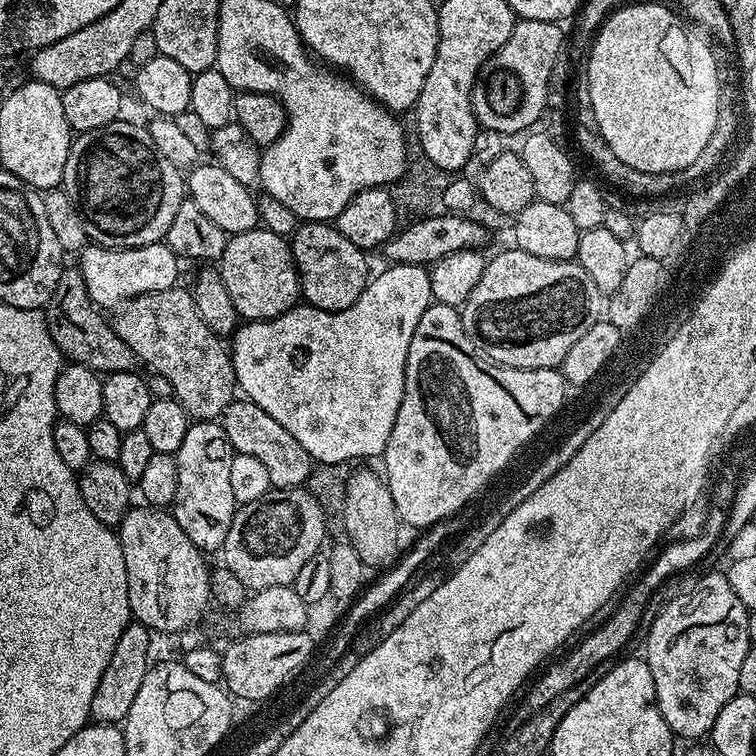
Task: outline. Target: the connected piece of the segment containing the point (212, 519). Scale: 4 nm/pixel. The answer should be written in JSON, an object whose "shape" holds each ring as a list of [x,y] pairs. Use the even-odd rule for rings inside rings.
{"shape":[[[196,422],[189,427],[182,446],[174,453],[178,462],[174,515],[182,530],[201,550],[219,549],[223,545],[232,515],[238,507],[228,476],[230,449],[224,444],[225,436],[219,423]]]}

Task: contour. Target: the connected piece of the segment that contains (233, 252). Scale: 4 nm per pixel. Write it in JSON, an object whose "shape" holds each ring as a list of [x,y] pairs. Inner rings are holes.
{"shape":[[[257,226],[229,235],[218,261],[226,294],[234,302],[237,317],[249,320],[273,320],[301,303],[300,275],[292,257],[291,243],[283,235]]]}

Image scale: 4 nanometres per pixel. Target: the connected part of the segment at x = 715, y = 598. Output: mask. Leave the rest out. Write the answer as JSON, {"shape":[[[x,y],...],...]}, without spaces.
{"shape":[[[723,571],[708,572],[700,581],[693,583],[684,589],[679,596],[675,596],[672,600],[665,604],[664,608],[655,613],[652,629],[648,632],[648,653],[646,659],[650,666],[650,674],[654,674],[654,690],[656,691],[656,704],[660,708],[660,718],[666,722],[666,726],[670,726],[673,737],[680,738],[685,736],[686,739],[692,740],[695,736],[707,737],[712,731],[714,722],[718,718],[718,714],[722,710],[722,706],[726,706],[726,702],[730,702],[740,692],[740,675],[742,674],[742,662],[746,659],[746,654],[750,647],[748,643],[748,635],[746,634],[746,618],[748,617],[748,607],[738,598],[738,594],[734,594],[734,590],[730,586],[727,575]]]}

